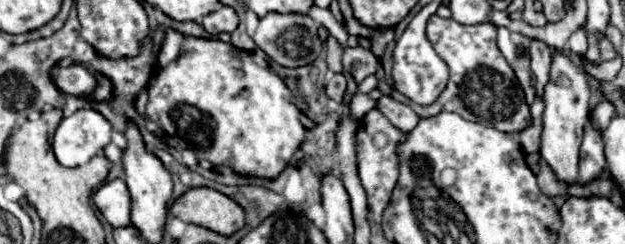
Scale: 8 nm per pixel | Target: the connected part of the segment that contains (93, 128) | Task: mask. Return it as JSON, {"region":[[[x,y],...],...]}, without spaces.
{"region":[[[79,109],[77,113],[73,113],[71,117],[65,117],[55,135],[53,135],[53,153],[57,157],[57,161],[65,167],[81,167],[85,165],[89,159],[93,159],[95,155],[99,155],[103,151],[103,147],[111,141],[111,125],[109,121],[97,113],[95,109]]]}

